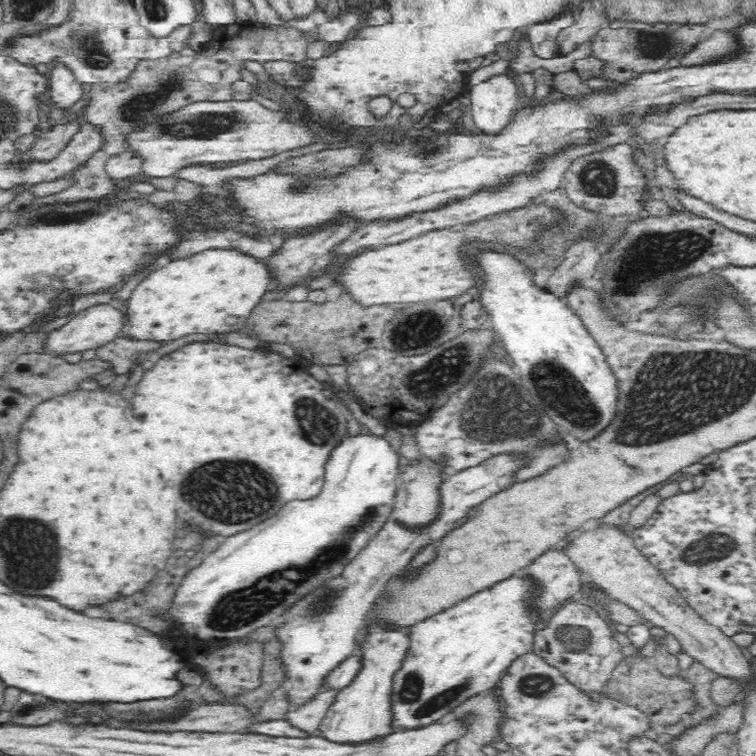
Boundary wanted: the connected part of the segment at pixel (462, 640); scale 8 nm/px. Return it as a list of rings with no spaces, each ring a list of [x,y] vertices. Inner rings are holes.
[[[520,574],[514,575],[409,627],[406,657],[392,677],[391,728],[416,729],[436,721],[440,722],[451,714],[453,708],[460,706],[467,699],[497,687],[502,672],[518,657],[531,653],[534,630],[544,624],[547,618],[546,614],[536,617],[524,603],[524,598],[530,596],[532,590],[534,583],[530,579]]]

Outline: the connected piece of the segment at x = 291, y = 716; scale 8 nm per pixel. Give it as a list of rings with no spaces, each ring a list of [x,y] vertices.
[[[338,689],[322,690],[312,702],[288,710],[285,719],[293,722],[298,729],[304,729],[306,733],[312,735],[316,729],[319,729],[321,721],[326,717],[330,706],[336,702],[338,694],[340,694]]]

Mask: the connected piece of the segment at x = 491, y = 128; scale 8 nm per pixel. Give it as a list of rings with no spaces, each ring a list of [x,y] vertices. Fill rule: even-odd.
[[[507,70],[498,76],[492,76],[470,90],[474,124],[484,132],[500,132],[510,120],[510,112],[516,109],[518,88]]]

